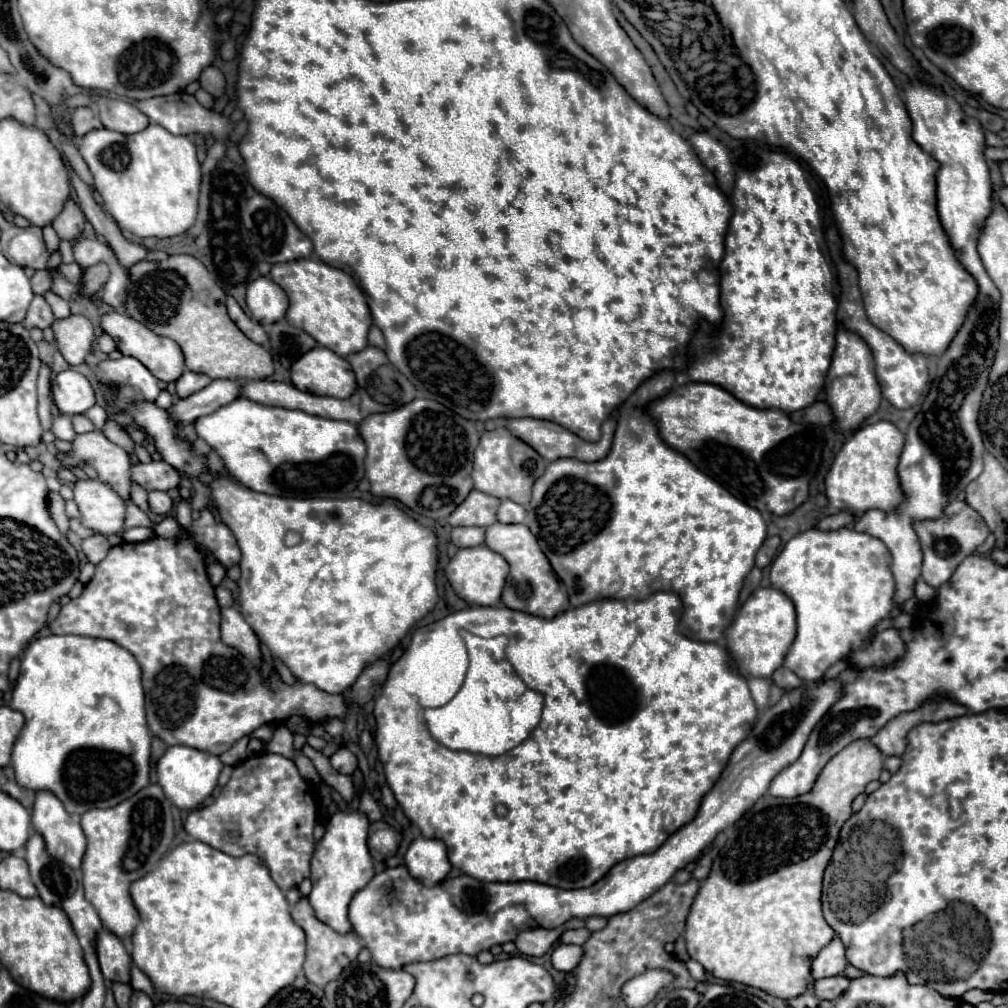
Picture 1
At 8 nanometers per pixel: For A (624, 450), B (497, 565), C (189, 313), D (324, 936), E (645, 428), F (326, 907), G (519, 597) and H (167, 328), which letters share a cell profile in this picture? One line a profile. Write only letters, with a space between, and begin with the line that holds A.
A E
B
C H
D
F
G

